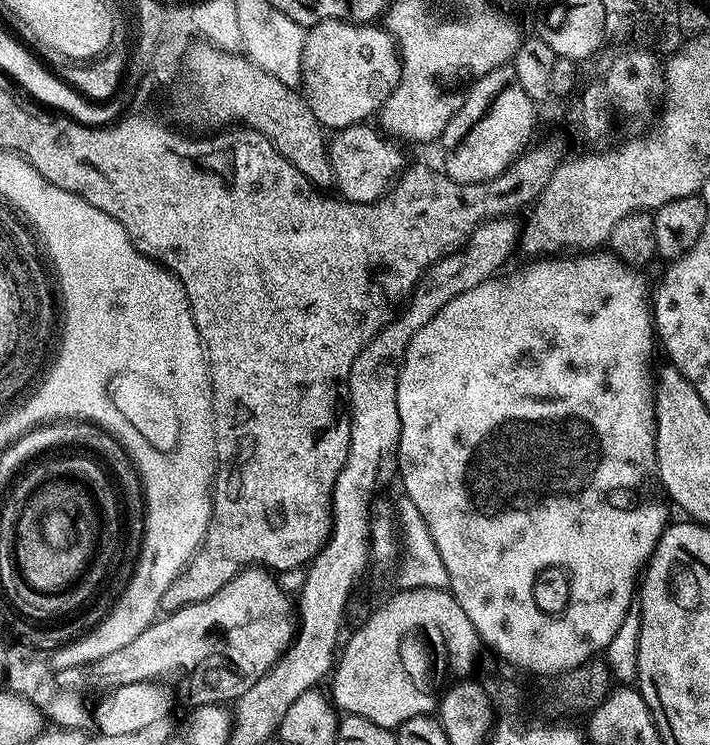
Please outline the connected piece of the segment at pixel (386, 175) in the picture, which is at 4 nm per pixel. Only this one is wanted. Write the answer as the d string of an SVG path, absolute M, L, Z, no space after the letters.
M364 122L352 124L339 129L333 135L336 137L328 140L328 157L335 191L352 204L372 204L379 200L391 189L406 164L403 154L395 148L397 145L381 135L375 127L372 129L368 126Z

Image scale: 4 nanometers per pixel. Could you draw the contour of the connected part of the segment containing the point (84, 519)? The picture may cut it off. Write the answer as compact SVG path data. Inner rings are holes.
M56 478L53 484L45 482L27 497L24 511L17 520L15 556L19 574L34 591L59 593L71 588L84 576L97 550L97 545L98 508L87 487L64 478Z

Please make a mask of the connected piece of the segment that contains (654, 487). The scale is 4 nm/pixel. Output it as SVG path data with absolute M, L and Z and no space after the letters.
M584 250L579 254L556 254L551 258L536 258L525 268L512 272L509 276L497 274L491 280L474 286L474 290L466 290L466 294L458 294L418 334L414 334L408 343L408 349L404 352L404 362L400 366L398 378L398 418L400 419L400 451L403 453L404 475L408 484L408 491L404 494L419 506L423 512L422 518L426 518L426 526L430 530L430 538L434 538L434 546L438 546L438 554L442 554L442 563L446 566L448 575L448 588L452 596L466 610L466 618L474 626L474 630L480 636L485 645L488 644L508 664L521 668L524 672L533 672L536 676L553 678L563 674L564 671L572 671L587 664L593 657L599 657L604 649L610 646L614 634L622 627L626 618L626 610L634 607L634 601L638 596L638 581L652 557L653 550L658 546L660 536L670 523L668 517L669 501L666 499L664 485L660 483L660 471L656 465L656 385L654 383L654 368L652 372L652 351L657 351L658 337L654 331L652 319L652 306L650 303L650 284L644 281L644 272L622 263L617 256L613 256L608 250Z

